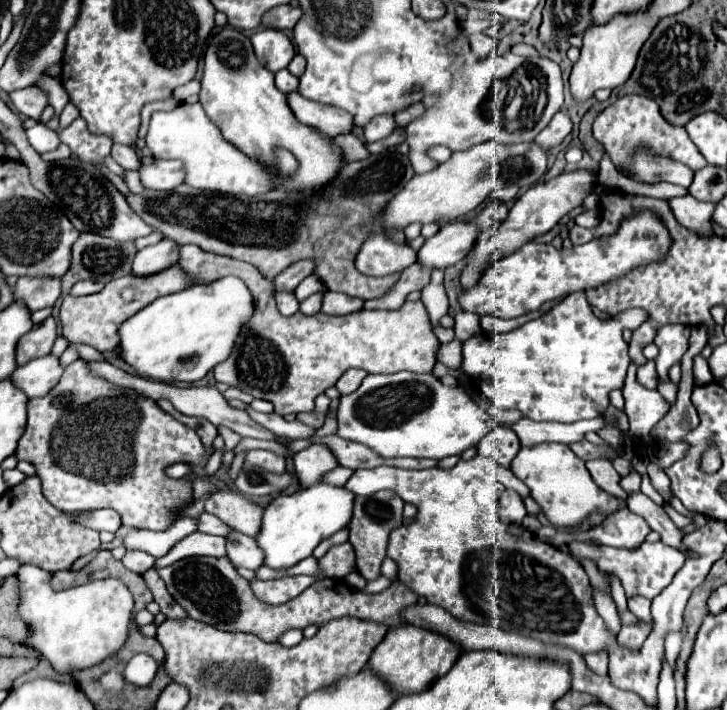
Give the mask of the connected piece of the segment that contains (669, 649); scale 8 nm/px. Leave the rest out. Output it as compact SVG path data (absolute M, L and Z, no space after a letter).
M669 632L669 638L665 638L665 656L671 666L675 664L679 648L681 648L681 632Z

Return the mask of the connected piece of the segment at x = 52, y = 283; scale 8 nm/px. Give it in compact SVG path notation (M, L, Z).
M19 278L13 286L15 302L25 302L25 306L35 312L39 308L49 308L57 302L61 294L59 278Z

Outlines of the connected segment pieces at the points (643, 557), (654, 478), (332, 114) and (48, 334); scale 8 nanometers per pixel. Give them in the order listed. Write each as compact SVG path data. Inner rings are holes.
M571 542L571 544L567 544L567 548L577 558L593 560L599 570L609 570L609 572L617 574L619 580L623 582L627 598L643 596L643 598L653 600L663 588L667 588L671 584L675 572L685 562L685 556L681 556L681 552L673 550L672 547L663 544L663 542L655 542L655 544L645 542L637 552L625 552L621 548L599 546L599 544L593 544L593 542Z
M649 462L647 466L647 472L649 472L649 478L651 478L651 484L657 488L657 492L665 498L665 502L669 502L671 498L671 488L669 488L669 478L667 474L653 462Z
M299 92L289 94L287 100L299 122L323 134L347 134L355 126L349 112L333 108L333 106L323 106L319 102L311 102L303 98Z
M47 318L45 322L33 326L29 334L25 334L17 344L17 366L27 364L33 358L47 356L57 338L57 322Z

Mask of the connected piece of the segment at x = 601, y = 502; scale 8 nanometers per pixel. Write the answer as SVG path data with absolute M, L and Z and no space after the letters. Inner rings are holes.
M537 444L531 448L521 448L511 462L511 470L527 484L531 498L541 506L541 512L555 528L577 528L593 512L611 516L625 508L625 500L605 492L593 482L585 462L565 444Z

